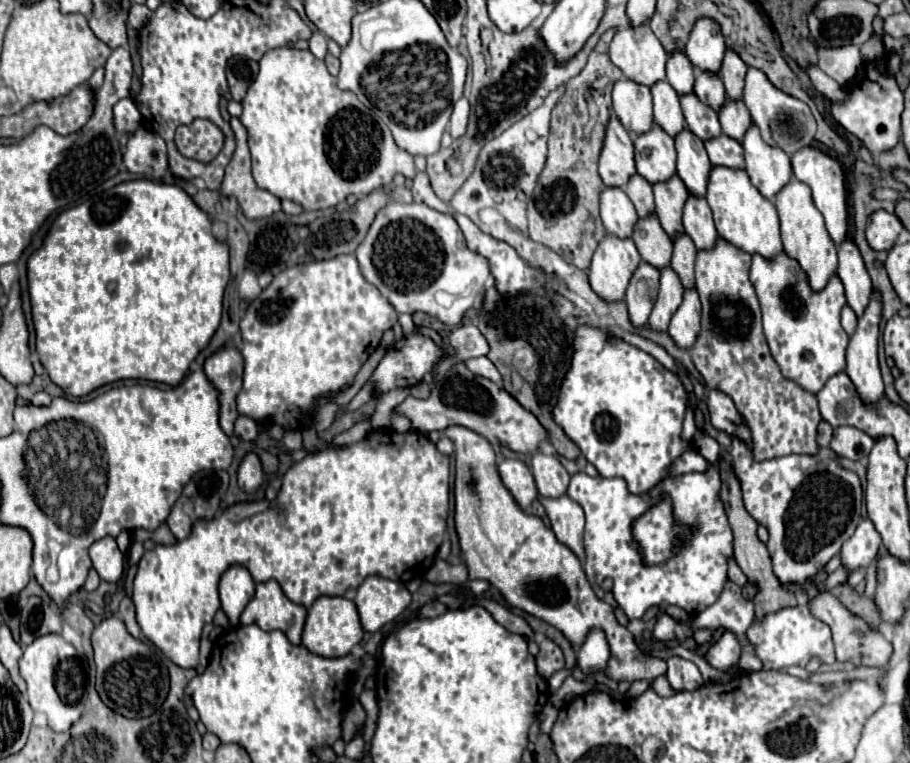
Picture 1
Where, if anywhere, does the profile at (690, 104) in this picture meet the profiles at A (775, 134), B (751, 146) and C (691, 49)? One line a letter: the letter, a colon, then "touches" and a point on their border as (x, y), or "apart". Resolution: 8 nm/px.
A: apart
B: apart
C: apart

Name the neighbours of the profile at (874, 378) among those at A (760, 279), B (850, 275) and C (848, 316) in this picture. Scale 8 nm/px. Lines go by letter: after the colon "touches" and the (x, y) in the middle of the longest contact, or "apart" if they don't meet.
A: touches (845, 353)
B: touches (867, 306)
C: touches (855, 328)

